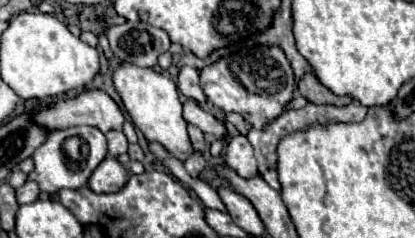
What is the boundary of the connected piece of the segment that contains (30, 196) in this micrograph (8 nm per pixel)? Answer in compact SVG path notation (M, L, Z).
M28 180L22 188L16 190L16 198L18 198L18 204L32 204L36 202L40 196L40 186L36 186L36 182Z

